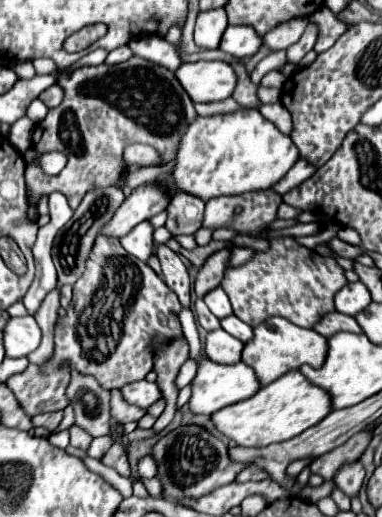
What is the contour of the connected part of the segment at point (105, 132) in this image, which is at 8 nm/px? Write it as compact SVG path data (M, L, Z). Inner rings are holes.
M138 55L120 65L102 63L98 67L82 67L72 75L62 75L58 85L64 89L64 101L50 109L46 119L34 127L32 143L36 153L62 151L68 155L68 163L58 175L46 175L40 171L38 163L28 163L26 187L34 207L38 207L42 195L64 191L72 209L76 210L90 187L124 185L132 171L142 169L140 165L124 161L124 149L132 143L152 145L160 153L162 163L174 161L186 127L198 117L192 99L186 95L176 75Z

